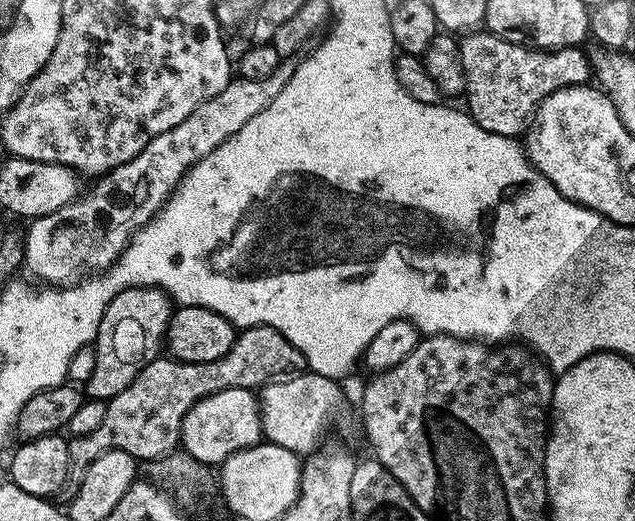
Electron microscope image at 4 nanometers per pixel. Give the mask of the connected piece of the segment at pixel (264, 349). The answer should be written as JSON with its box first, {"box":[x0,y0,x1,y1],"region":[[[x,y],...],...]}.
{"box":[56,326,305,504],"region":[[[270,326],[244,327],[233,341],[233,346],[217,360],[181,362],[168,356],[158,356],[140,370],[139,376],[123,392],[108,399],[99,428],[91,433],[76,435],[68,441],[68,481],[57,491],[56,501],[67,504],[74,498],[86,468],[105,451],[124,450],[131,457],[145,462],[174,451],[180,443],[185,414],[199,399],[236,386],[253,390],[290,372],[305,369],[305,358],[299,348],[295,348],[283,332]]]}

